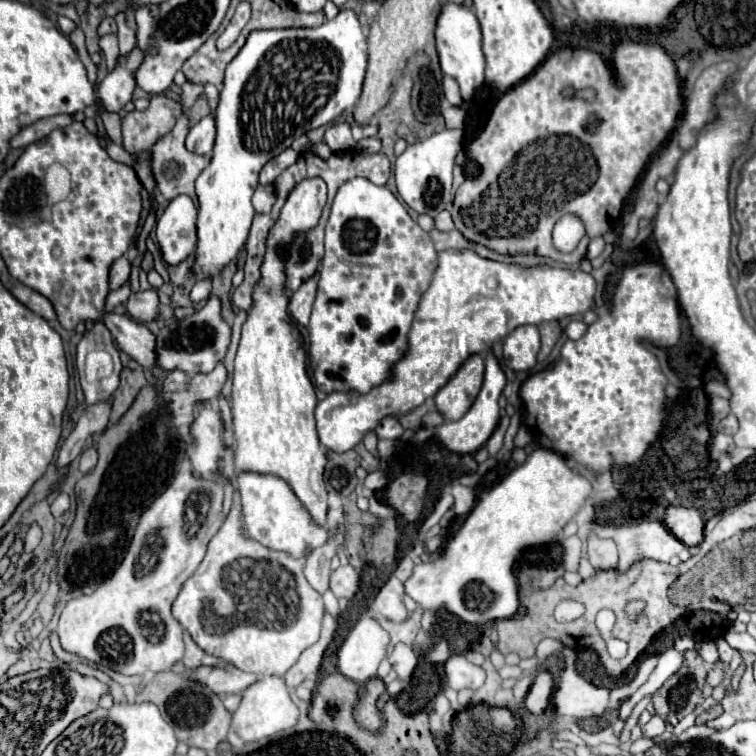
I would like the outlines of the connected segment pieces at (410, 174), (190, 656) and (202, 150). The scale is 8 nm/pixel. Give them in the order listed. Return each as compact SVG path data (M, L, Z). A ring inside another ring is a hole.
M444 129L420 143L412 143L406 151L396 159L396 187L400 197L410 205L416 213L428 213L436 217L442 209L452 203L452 167L456 153L462 149L462 131L460 129Z
M184 631L184 643L186 643L186 653L184 653L184 665L188 669L194 669L194 667L200 667L200 665L218 665L220 659L214 657L214 655L208 655L206 651L202 651L194 639L190 637L188 631Z
M212 115L200 119L186 137L186 147L200 155L210 155L216 141L216 121Z

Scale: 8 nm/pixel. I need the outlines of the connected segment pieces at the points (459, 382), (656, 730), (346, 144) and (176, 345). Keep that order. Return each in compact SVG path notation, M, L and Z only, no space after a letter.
M472 355L458 373L436 393L436 409L450 421L460 419L474 403L484 381L484 359Z
M654 715L654 717L652 717L652 719L642 727L642 737L644 737L644 739L660 737L660 735L664 733L664 729L666 729L664 719L662 719L662 717L658 717L658 715Z
M340 121L334 127L328 127L324 141L328 143L328 147L334 153L344 153L344 151L356 147L356 141L352 139L352 133L350 133L350 125L346 121Z
M212 295L206 305L200 311L194 311L190 317L166 325L156 337L156 353L158 353L158 365L162 369L182 369L186 373L198 373L198 371L212 371L216 363L220 363L228 351L232 329L222 317L222 301Z

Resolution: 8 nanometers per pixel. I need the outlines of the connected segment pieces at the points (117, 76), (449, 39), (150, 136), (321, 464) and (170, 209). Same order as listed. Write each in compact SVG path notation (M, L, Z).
M134 47L128 55L118 55L116 67L98 85L98 99L106 111L118 113L128 101L132 101L132 93L136 89L136 71L144 57L146 55L140 47Z
M446 3L442 7L442 13L438 17L438 27L436 27L436 49L438 49L438 57L440 57L440 67L444 75L450 75L458 81L460 85L460 93L462 99L466 103L472 101L476 89L484 83L484 67L486 67L486 59L480 47L480 25L476 15L472 13L472 9L464 7L464 5L454 5L454 3Z
M152 97L150 99L150 107L146 111L130 111L126 113L126 117L122 119L122 137L124 137L124 149L132 155L134 159L134 169L142 181L142 185L146 187L150 199L154 195L154 189L156 189L156 179L154 179L154 173L152 173L152 167L150 167L150 149L152 145L162 139L164 135L168 135L180 115L180 109L182 105L176 105L172 99L162 99L162 97Z
M320 177L302 179L290 191L278 221L266 239L266 255L260 267L260 281L252 293L252 307L242 325L242 337L236 353L232 379L232 415L236 431L234 465L236 471L276 473L292 485L294 493L312 513L312 521L326 523L326 449L316 431L314 409L318 403L312 379L306 371L306 349L302 339L294 337L290 323L286 289L286 251L296 233L316 227L326 203L326 185Z
M180 195L168 203L156 223L156 235L166 263L178 265L194 253L198 209L188 195Z

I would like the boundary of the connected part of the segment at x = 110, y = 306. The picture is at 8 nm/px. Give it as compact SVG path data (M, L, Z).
M126 283L126 285L122 285L120 289L116 289L116 291L110 291L108 293L108 297L106 297L106 305L104 305L104 311L108 313L108 311L114 311L118 305L122 305L126 299L128 299L128 295L130 295L132 291L130 291L130 285Z

